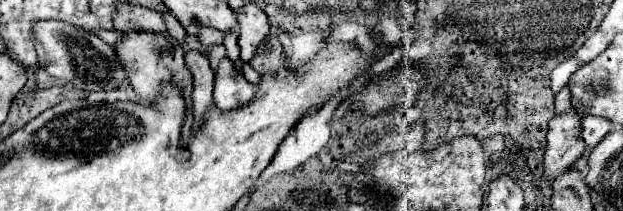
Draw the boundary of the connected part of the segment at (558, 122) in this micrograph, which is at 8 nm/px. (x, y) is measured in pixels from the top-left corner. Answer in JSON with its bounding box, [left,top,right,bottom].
[545,109,585,181]

